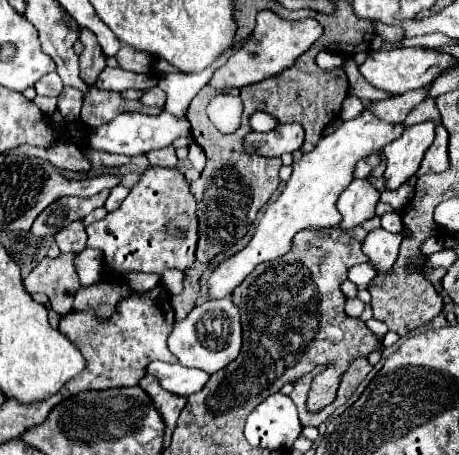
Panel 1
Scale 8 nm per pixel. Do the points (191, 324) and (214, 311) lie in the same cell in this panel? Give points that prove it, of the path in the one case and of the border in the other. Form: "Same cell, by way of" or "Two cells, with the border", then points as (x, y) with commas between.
Same cell, by way of (191, 323), (206, 306)

